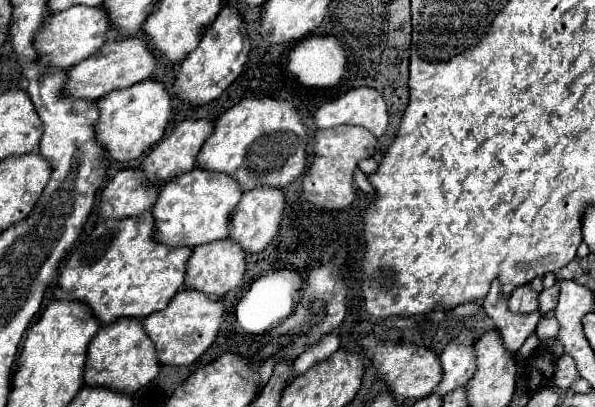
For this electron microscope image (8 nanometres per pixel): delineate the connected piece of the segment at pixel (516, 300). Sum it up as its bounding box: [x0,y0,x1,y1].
[509,286,539,314]

